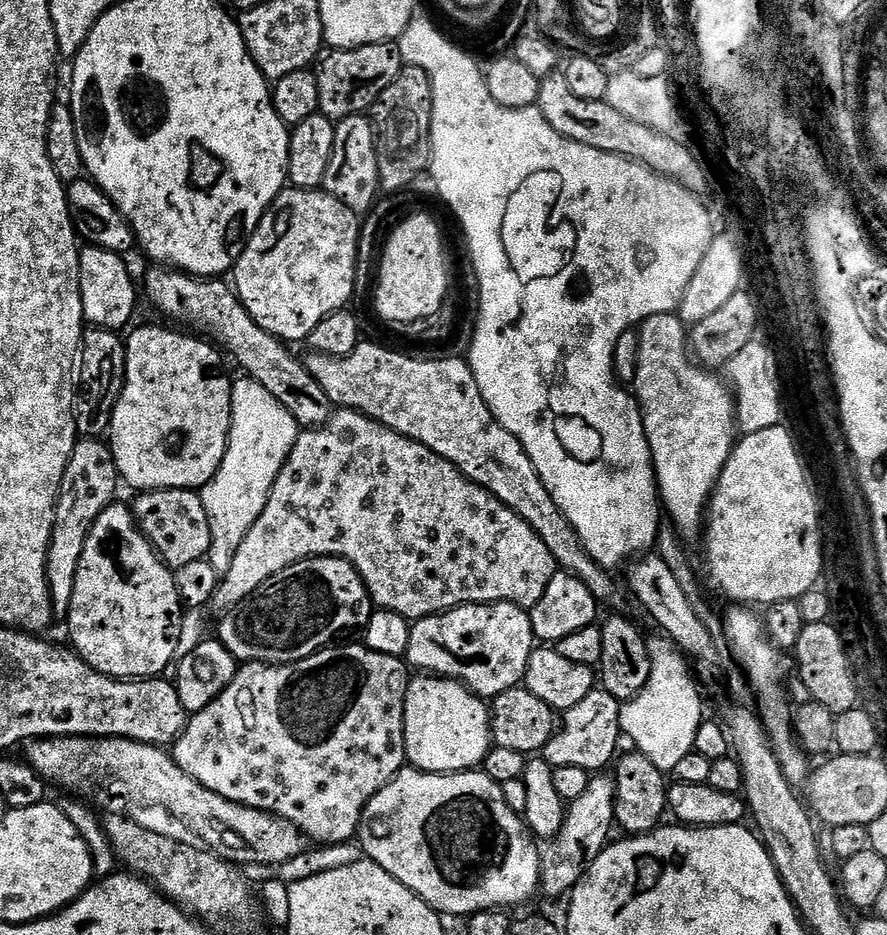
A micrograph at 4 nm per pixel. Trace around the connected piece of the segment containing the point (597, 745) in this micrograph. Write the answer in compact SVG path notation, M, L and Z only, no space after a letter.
M597 690L586 694L578 706L563 713L562 723L547 744L542 753L543 759L552 765L553 769L560 768L585 768L588 774L596 774L613 763L617 755L616 747L622 741L620 730L620 706L621 701L603 690Z

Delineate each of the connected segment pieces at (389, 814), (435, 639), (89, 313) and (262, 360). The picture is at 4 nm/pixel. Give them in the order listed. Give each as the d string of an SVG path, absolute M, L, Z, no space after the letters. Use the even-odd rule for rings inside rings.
M405 766L400 769L396 777L389 782L364 808L364 813L360 819L360 831L358 841L364 847L363 855L372 860L382 870L386 870L402 886L406 886L415 896L421 896L431 908L437 912L448 916L461 916L467 918L476 912L490 912L493 910L512 910L515 904L524 904L532 895L541 891L540 887L540 851L537 841L531 832L528 831L521 813L516 812L508 805L508 800L504 797L505 789L488 777L482 770L469 770L467 772L450 772L441 774L438 772L421 772L418 768Z
M463 604L438 616L427 616L415 621L410 627L406 660L413 669L417 668L417 673L456 680L467 686L475 696L495 698L506 690L523 685L536 643L537 638L532 632L531 615L516 604Z
M81 247L80 250L80 297L82 298L82 310L85 321L93 328L104 328L106 331L119 333L120 328L127 329L133 323L132 315L136 312L136 292L138 296L138 284L132 281L132 272L123 255L119 252L111 252L105 248Z
M163 266L153 267L153 272L145 278L144 284L142 280L142 292L148 295L148 300L161 312L164 316L169 316L172 320L181 320L184 324L193 324L196 328L205 328L209 332L207 335L229 357L233 356L242 367L245 368L247 375L251 379L257 380L262 386L266 386L266 390L270 390L270 394L274 394L274 398L285 402L293 402L292 400L308 400L314 393L314 381L307 367L303 363L300 364L292 357L292 352L285 341L280 340L276 336L272 336L266 330L262 330L262 326L258 326L258 322L254 322L254 318L250 318L250 314L246 310L246 306L240 301L240 297L236 295L231 287L228 288L220 278L201 278L198 276L189 276L187 272L178 272Z

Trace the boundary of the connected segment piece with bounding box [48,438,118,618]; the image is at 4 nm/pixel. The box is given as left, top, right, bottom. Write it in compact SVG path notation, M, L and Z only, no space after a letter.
M77 439L66 474L60 483L60 498L56 502L56 521L52 527L52 541L48 547L48 589L52 595L52 615L68 615L70 598L74 594L74 574L86 546L86 538L104 508L117 499L118 473L112 460L111 447L103 439Z

